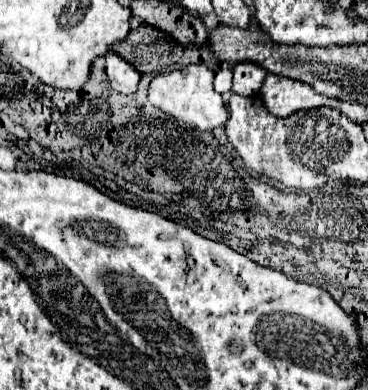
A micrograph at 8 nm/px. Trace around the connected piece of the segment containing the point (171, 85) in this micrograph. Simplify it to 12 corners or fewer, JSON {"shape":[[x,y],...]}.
{"shape":[[206,65],[160,73],[148,99],[212,131],[228,119]]}

